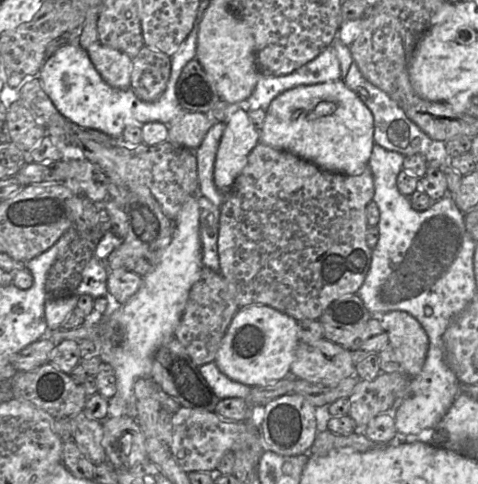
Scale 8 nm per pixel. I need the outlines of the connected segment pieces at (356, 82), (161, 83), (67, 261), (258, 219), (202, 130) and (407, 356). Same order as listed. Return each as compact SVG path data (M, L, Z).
M355 62L351 64L343 81L371 111L374 118L374 142L376 144L386 150L398 152L404 156L421 154L421 152L428 151L426 158L428 167L430 162L437 161L440 165L439 170L442 172L450 165L451 156L447 152L445 141L433 140L425 134L406 116L394 100L364 78Z
M144 46L132 59L131 89L144 102L154 102L164 93L171 73L171 58Z
M98 208L95 223L90 230L79 232L76 239L60 253L46 274L45 290L48 297L89 295L93 299L105 297L108 293L109 269L105 262L98 260L96 249L103 236L111 231L111 219L107 211Z
M258 143L220 207L220 274L228 282L239 309L266 305L296 321L318 320L333 302L357 294L372 260L372 249L366 242L366 208L373 201L374 191L368 167L356 176L331 173L287 151Z
M187 112L175 124L169 125L168 141L194 152L215 123L218 122L209 114Z
M391 311L374 317L379 317L382 327L387 332L389 345L391 345L397 355L401 365L401 371L403 371L408 377L418 375L424 366L429 348L429 338L421 324L413 316L404 311Z

